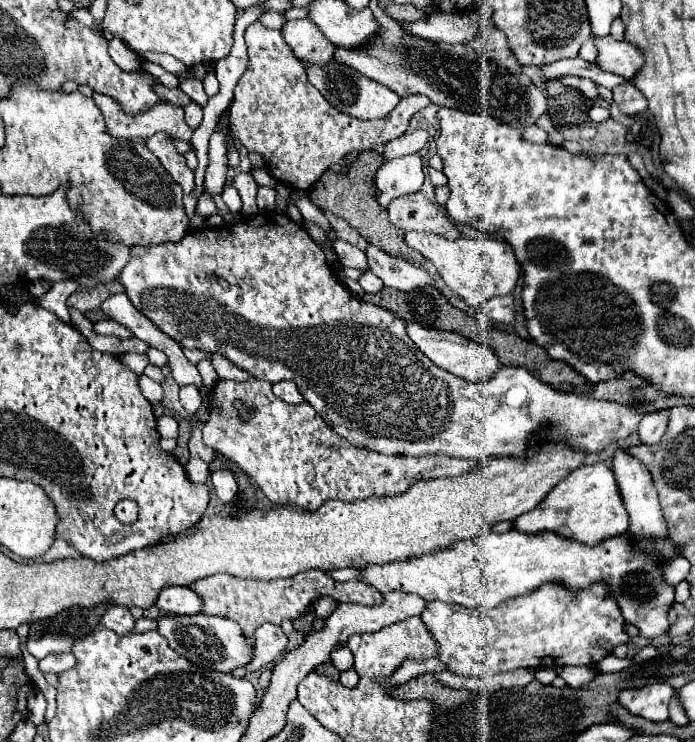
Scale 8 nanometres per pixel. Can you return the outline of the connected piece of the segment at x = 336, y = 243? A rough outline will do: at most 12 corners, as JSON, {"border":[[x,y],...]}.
{"border":[[336,238],[332,250],[346,268],[366,270],[366,254],[358,246]]}

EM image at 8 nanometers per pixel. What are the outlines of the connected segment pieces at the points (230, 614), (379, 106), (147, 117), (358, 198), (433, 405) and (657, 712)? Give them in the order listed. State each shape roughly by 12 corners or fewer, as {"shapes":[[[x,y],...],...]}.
{"shapes":[[[322,570],[268,582],[228,574],[190,584],[204,614],[238,622],[294,620],[322,596],[382,602],[364,582]],[[328,62],[308,80],[336,110],[384,118],[400,96]],[[94,94],[106,128],[118,138],[164,132],[188,142],[184,110],[160,100],[130,116],[114,98]],[[360,154],[346,174],[324,172],[310,200],[376,248],[424,262],[378,204],[384,156]],[[278,212],[132,246],[164,334],[382,454],[600,452],[640,406],[466,382]],[[656,682],[622,690],[620,704],[652,722],[668,720],[674,696],[670,684]]]}

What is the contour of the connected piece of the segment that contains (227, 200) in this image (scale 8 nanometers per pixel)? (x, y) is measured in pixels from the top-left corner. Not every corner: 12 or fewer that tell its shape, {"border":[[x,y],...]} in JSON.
{"border":[[234,186],[222,192],[230,212],[240,212],[242,200]]}

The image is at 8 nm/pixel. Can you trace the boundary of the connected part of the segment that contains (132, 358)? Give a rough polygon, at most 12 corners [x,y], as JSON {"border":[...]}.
{"border":[[126,354],[122,358],[130,370],[142,374],[148,358],[142,354]]}

